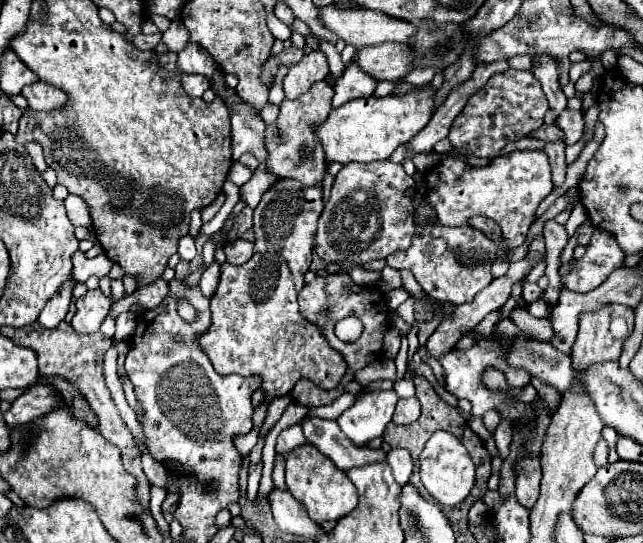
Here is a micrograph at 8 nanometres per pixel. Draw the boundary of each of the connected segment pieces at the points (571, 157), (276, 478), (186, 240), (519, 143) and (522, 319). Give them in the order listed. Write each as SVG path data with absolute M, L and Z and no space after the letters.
M584 136L574 145L566 146L565 148L565 156L566 156L566 163L570 165L572 162L578 158L580 152L583 150L584 146L586 145L586 141Z
M278 458L275 462L274 469L273 469L273 482L274 486L280 489L286 489L286 482L285 482L285 459Z
M182 236L178 240L178 256L186 262L190 262L196 256L196 246L194 246L194 238L192 236Z
M524 137L520 140L517 140L516 142L511 142L510 144L507 144L500 151L500 154L498 154L498 156L504 156L514 150L544 150L546 144L547 143L545 141L539 139Z
M514 310L512 312L512 322L524 332L528 334L530 338L536 338L536 340L544 340L544 342L550 342L554 338L554 328L552 328L552 322L550 318L534 318L528 310Z

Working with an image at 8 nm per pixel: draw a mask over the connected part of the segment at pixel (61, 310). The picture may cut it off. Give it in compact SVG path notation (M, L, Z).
M70 280L70 286L66 286L66 290L60 290L58 294L54 294L54 298L50 298L50 302L44 306L44 310L40 312L38 322L46 328L54 328L58 326L70 306L70 298L72 298L72 288L74 288L76 280Z

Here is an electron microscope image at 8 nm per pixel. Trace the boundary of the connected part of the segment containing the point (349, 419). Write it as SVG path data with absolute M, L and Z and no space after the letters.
M394 390L368 392L344 410L336 422L354 446L366 446L370 440L382 436L386 424L392 420L396 400Z

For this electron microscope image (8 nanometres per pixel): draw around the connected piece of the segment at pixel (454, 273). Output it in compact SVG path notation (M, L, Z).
M426 198L420 200L414 218L420 226L420 234L414 236L410 248L390 254L386 262L392 268L410 270L416 282L422 286L422 290L438 302L454 302L454 304L472 302L474 296L494 280L492 264L498 260L498 248L506 246L506 240L504 238L492 240L472 226L460 226L460 228L440 226L434 220L436 218L434 208L428 206Z

